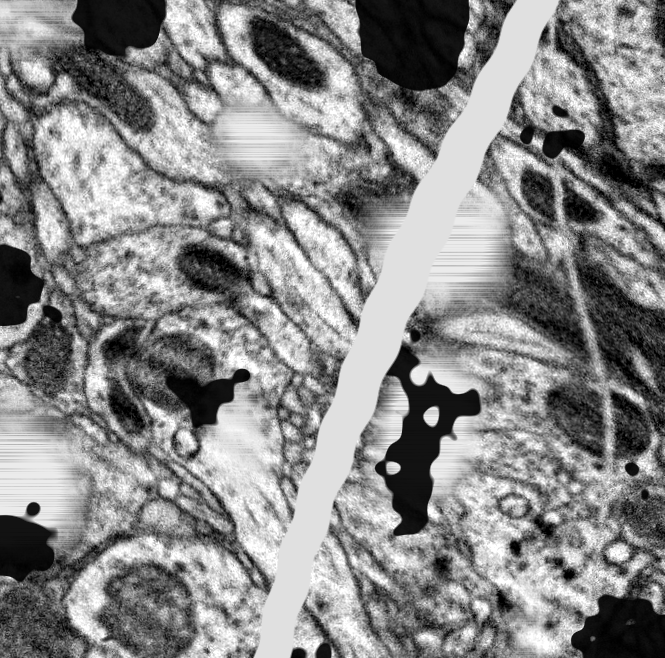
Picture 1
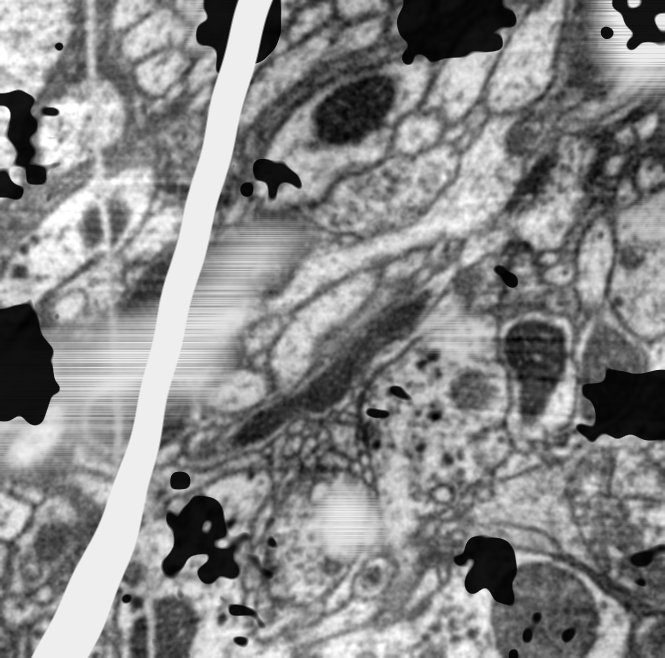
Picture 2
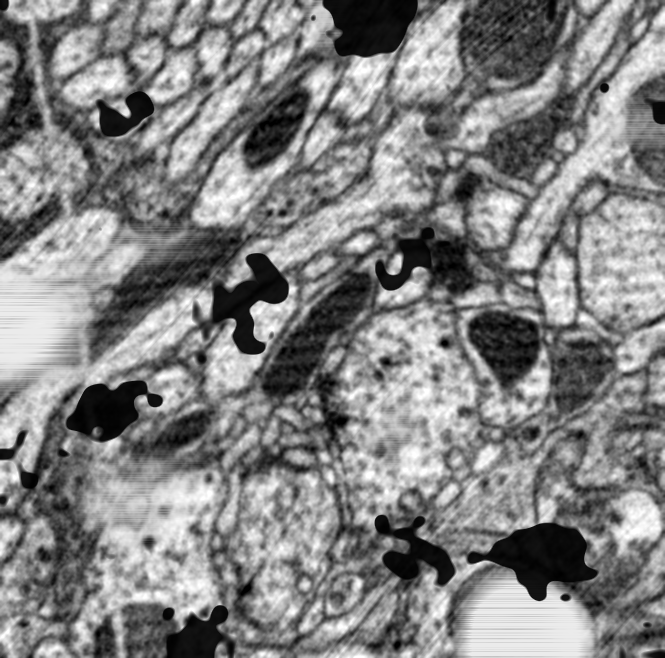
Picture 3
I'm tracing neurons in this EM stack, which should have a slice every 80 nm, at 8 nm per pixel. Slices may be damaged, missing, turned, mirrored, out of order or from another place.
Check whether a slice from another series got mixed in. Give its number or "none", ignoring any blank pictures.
none

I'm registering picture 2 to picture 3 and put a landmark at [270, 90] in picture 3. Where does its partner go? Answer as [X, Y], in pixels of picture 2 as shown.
[335, 77]

